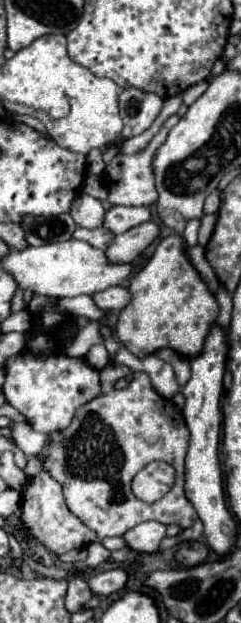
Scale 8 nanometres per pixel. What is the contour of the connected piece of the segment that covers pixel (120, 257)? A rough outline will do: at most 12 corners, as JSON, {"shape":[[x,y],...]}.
{"shape":[[154,221],[114,237],[110,263],[132,263],[156,237]]}

